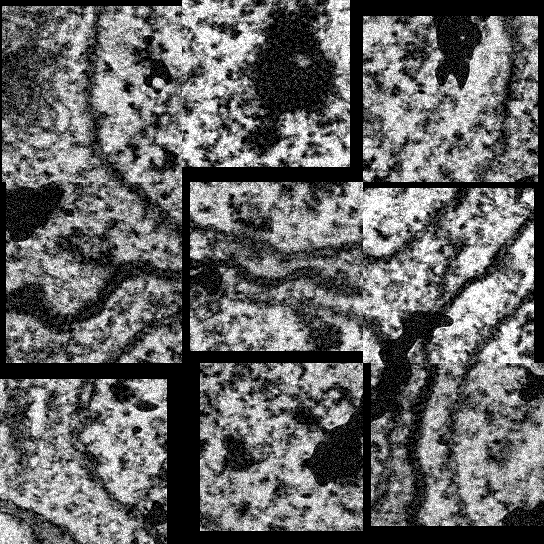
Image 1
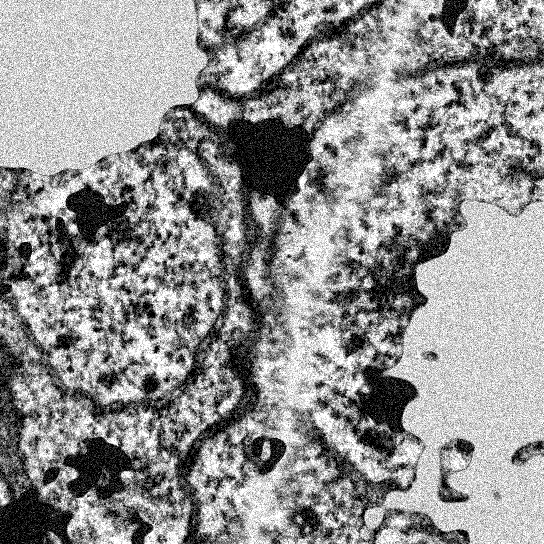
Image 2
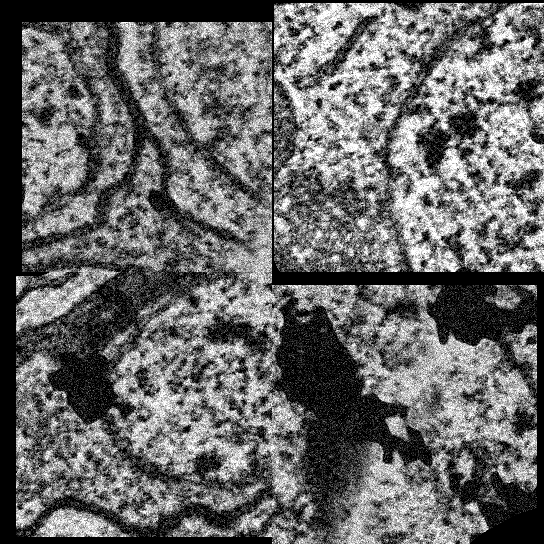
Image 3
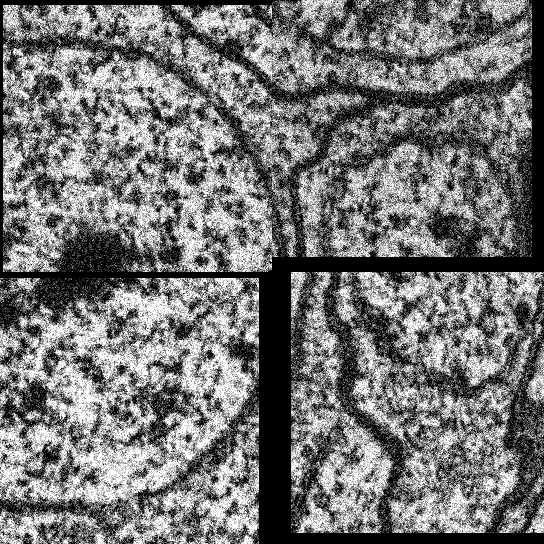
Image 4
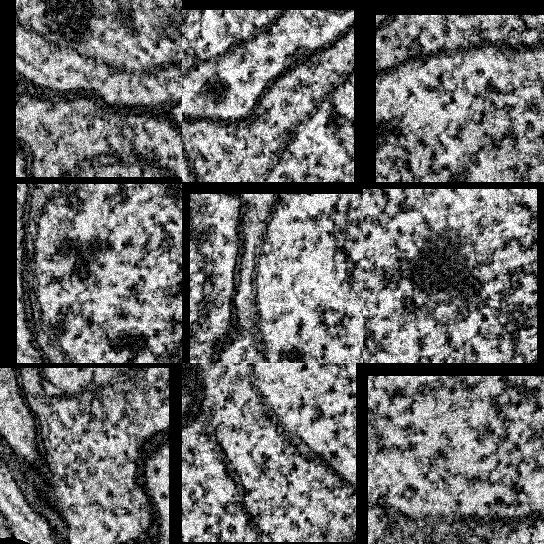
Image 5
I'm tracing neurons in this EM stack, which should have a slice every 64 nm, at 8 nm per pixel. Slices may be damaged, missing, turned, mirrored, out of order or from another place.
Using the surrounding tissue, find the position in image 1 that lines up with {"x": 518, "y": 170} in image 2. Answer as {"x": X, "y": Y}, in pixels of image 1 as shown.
{"x": 412, "y": 56}

